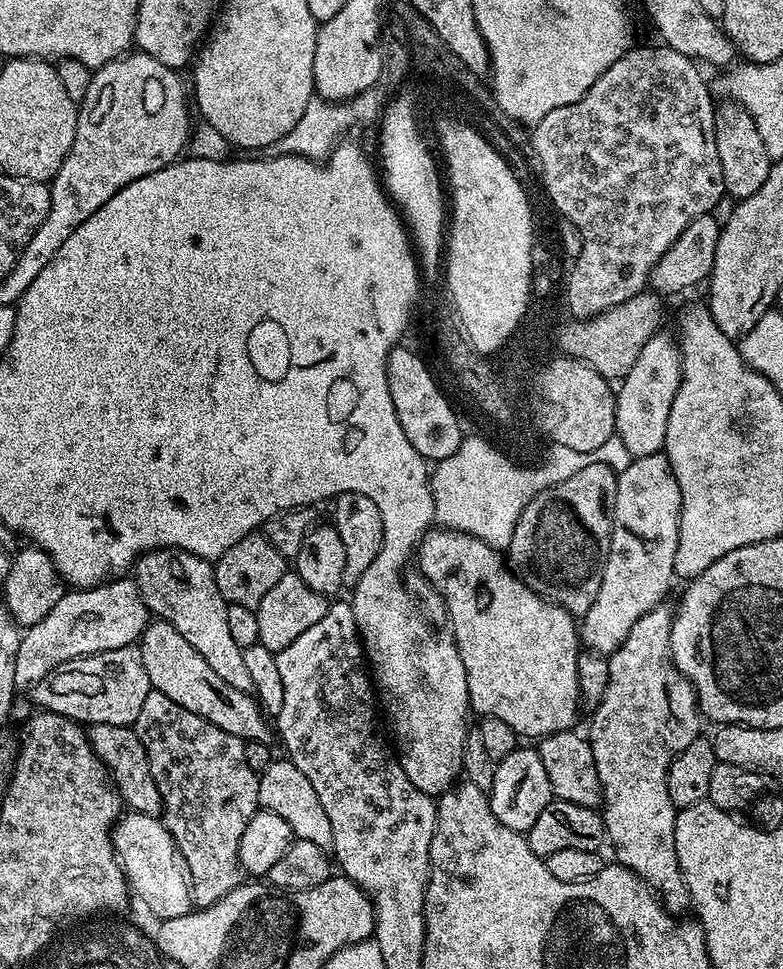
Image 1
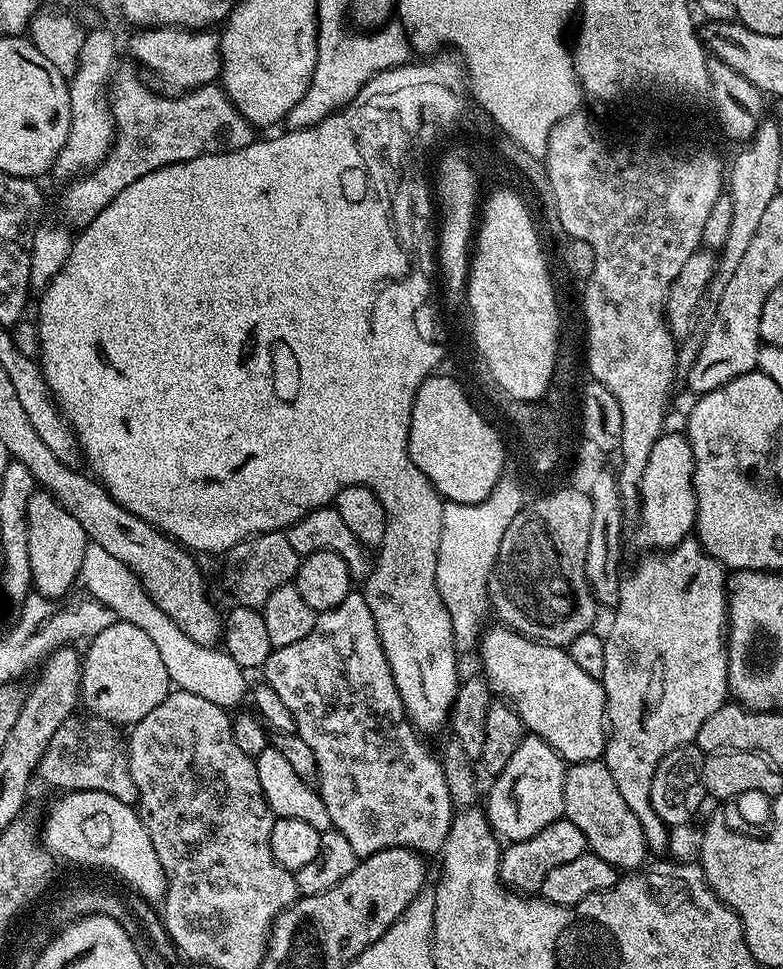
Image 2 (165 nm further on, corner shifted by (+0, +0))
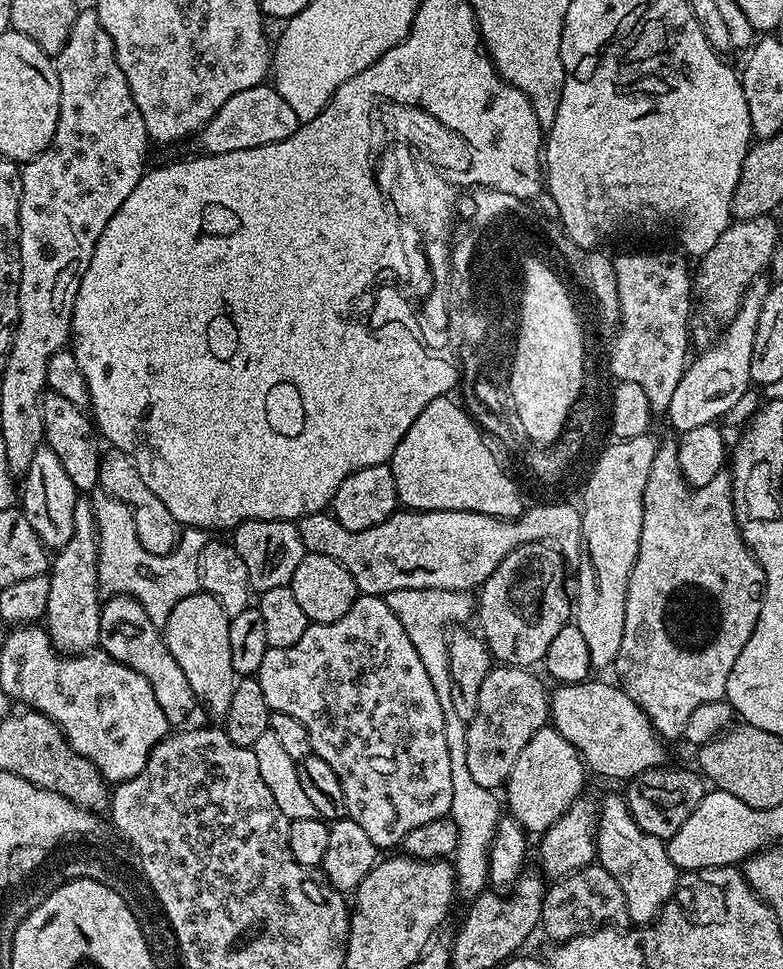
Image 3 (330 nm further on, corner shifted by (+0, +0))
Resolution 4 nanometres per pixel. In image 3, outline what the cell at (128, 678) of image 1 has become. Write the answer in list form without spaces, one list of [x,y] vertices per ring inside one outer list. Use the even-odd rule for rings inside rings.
[[[108,596],[100,610],[100,642],[99,647],[110,658],[130,666],[130,670],[138,670],[146,682],[150,682],[150,690],[154,690],[154,698],[158,698],[158,706],[162,706],[162,714],[166,714],[169,725],[180,726],[198,705],[194,691],[186,680],[181,666],[167,646],[161,629],[142,610],[142,606],[133,596]]]

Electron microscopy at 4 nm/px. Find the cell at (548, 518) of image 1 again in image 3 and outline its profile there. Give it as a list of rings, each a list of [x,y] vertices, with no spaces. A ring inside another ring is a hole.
[[[551,543],[523,544],[510,550],[510,554],[502,558],[498,570],[494,570],[494,574],[490,574],[487,582],[480,585],[478,632],[484,643],[488,645],[489,652],[501,665],[526,669],[539,665],[543,661],[546,649],[550,647],[550,641],[558,635],[558,630],[562,630],[564,624],[569,623],[570,592],[564,589],[564,567],[566,567],[564,557]]]

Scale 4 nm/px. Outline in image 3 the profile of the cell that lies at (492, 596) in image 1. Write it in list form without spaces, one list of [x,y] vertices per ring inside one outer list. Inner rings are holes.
[[[597,678],[583,680],[581,684],[562,684],[551,693],[548,702],[550,724],[578,750],[589,773],[597,772],[608,780],[627,782],[651,768],[659,768],[665,763],[664,748],[661,737],[652,728],[648,716],[637,706],[634,698],[630,698],[624,689],[615,683],[603,684]]]

